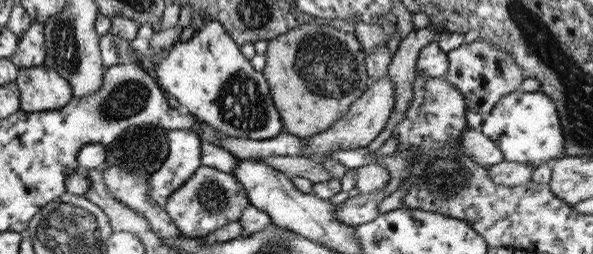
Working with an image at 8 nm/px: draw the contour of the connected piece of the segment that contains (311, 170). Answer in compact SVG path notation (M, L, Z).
M302 155L294 156L264 156L257 157L266 164L269 164L277 171L283 172L289 179L291 177L305 177L312 183L327 181L333 175L321 166L320 161L307 159Z

